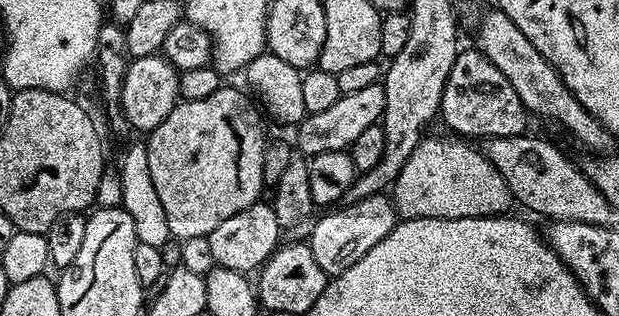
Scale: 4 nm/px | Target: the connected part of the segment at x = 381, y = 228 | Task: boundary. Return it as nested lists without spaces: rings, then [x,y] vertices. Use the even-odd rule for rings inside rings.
[[[379,195],[351,201],[335,208],[333,211],[326,211],[322,218],[313,222],[308,238],[308,244],[312,255],[316,255],[316,263],[327,275],[343,273],[356,259],[364,259],[384,235],[392,232],[396,224],[396,210],[393,200],[389,196]],[[335,212],[335,213],[332,213]]]

